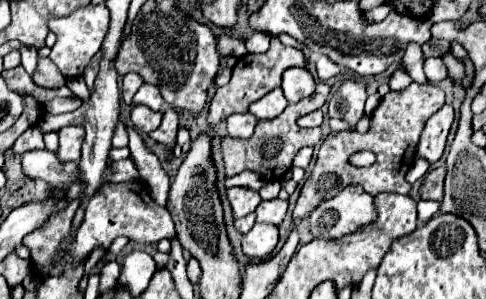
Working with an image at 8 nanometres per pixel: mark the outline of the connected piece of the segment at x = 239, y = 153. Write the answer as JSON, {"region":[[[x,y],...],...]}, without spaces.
{"region":[[[319,82],[315,92],[307,98],[303,98],[299,104],[289,104],[279,118],[273,118],[273,120],[263,120],[263,122],[257,122],[257,128],[255,128],[255,134],[249,138],[249,140],[235,140],[231,136],[225,136],[221,140],[221,154],[223,154],[223,162],[225,162],[225,172],[227,176],[235,176],[243,170],[253,170],[257,174],[261,174],[261,178],[265,182],[273,182],[273,180],[281,180],[291,164],[293,164],[293,158],[295,154],[303,148],[303,146],[313,146],[317,142],[323,140],[323,132],[321,128],[299,128],[297,126],[297,118],[305,112],[311,112],[311,110],[317,110],[325,104],[327,96],[329,96],[329,90],[331,86],[325,84],[325,82]]]}

